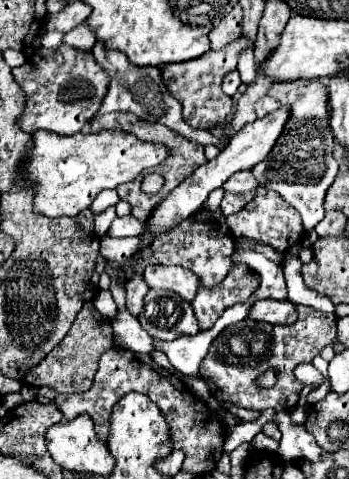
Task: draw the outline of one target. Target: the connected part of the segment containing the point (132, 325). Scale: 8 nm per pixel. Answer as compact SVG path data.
M113 281L109 291L111 291L111 295L113 295L115 303L117 303L117 317L115 317L115 321L111 321L113 345L117 349L129 349L129 351L135 351L135 353L149 355L153 351L151 337L139 325L137 317L133 317L129 313L129 309L125 307L125 291L123 291L123 287Z

